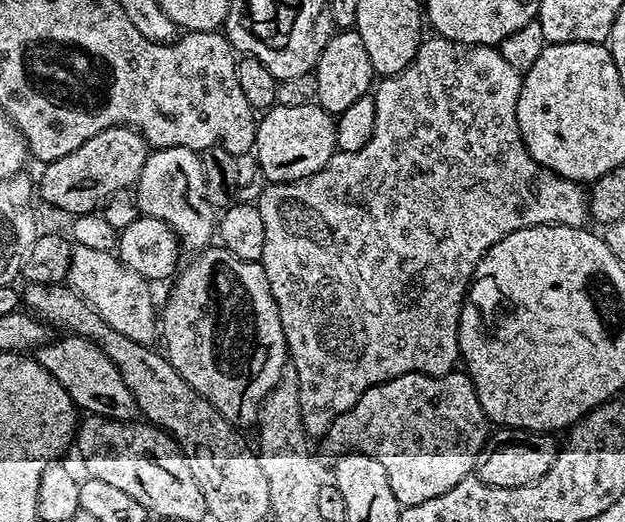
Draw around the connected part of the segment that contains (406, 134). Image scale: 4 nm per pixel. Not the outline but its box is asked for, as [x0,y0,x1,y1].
[257,35,589,438]

